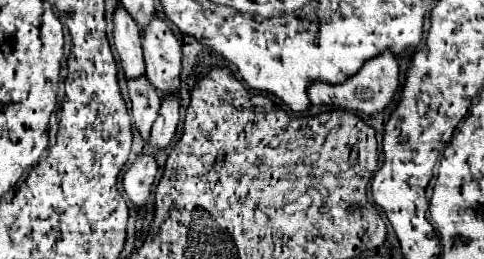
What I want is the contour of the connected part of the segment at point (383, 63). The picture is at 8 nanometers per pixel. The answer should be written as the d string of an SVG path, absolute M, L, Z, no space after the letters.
M380 53L380 57L366 61L360 73L352 75L344 85L324 85L324 81L316 81L316 85L308 87L308 97L312 105L330 105L340 109L354 109L362 113L382 111L394 97L398 89L398 61L392 53Z

